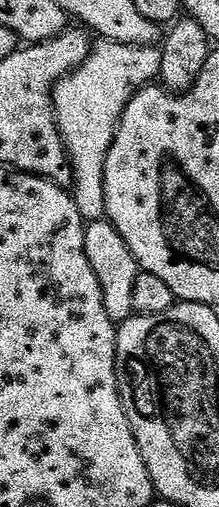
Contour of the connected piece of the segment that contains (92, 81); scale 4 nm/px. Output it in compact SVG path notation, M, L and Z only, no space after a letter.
M100 39L93 44L92 51L86 60L73 73L66 74L52 93L52 102L56 108L56 122L72 164L76 206L84 216L85 222L105 220L106 159L110 155L110 147L114 143L116 129L120 126L120 116L126 111L130 99L134 99L134 95L140 89L159 78L161 67L162 55L156 45L127 45L126 43L114 43Z

